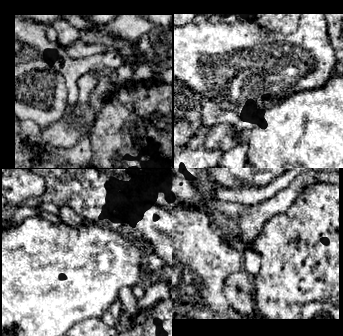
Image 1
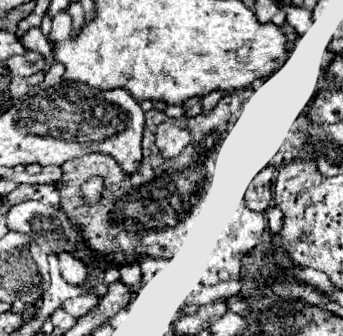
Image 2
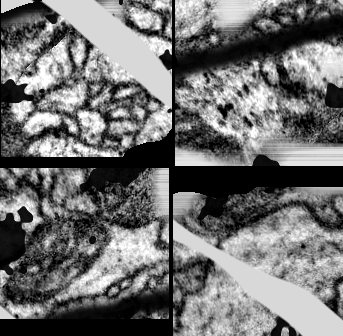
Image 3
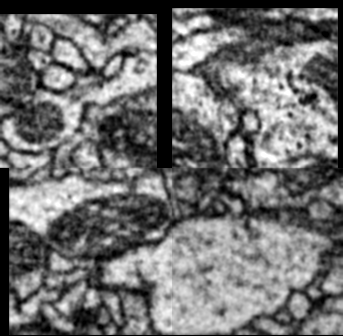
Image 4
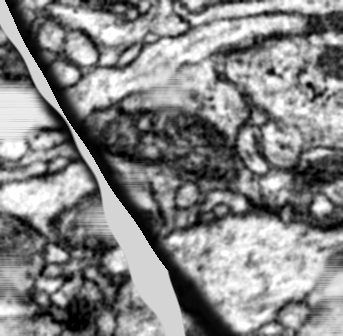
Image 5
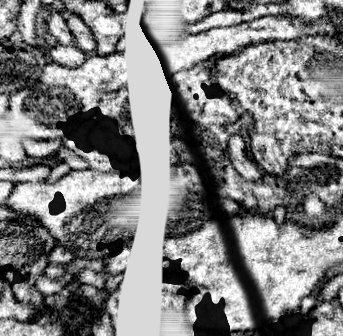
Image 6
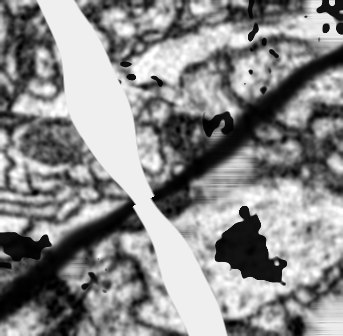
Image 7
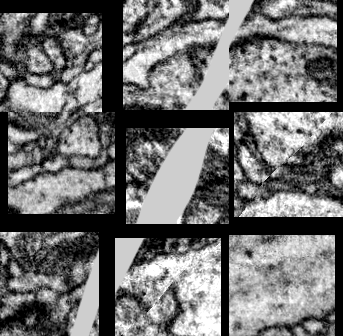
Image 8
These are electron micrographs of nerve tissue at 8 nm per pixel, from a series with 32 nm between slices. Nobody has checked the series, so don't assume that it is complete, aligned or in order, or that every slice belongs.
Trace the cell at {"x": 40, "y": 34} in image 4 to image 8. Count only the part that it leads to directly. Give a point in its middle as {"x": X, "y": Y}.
{"x": 38, "y": 62}

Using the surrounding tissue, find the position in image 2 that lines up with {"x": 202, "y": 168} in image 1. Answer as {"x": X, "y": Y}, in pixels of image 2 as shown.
{"x": 244, "y": 324}

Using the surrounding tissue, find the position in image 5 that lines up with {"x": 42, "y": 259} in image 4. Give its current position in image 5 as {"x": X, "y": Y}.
{"x": 38, "y": 252}

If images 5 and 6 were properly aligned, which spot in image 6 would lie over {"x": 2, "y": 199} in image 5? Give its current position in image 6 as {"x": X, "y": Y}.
{"x": 12, "y": 199}

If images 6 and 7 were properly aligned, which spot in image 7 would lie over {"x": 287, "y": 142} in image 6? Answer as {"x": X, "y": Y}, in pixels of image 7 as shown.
{"x": 312, "y": 104}

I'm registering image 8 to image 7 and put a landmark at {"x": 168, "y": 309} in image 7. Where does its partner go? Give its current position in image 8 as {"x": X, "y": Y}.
{"x": 192, "y": 319}

